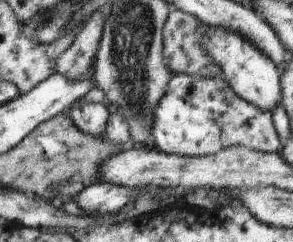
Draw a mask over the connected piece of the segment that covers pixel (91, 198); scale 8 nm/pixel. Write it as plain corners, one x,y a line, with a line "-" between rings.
96,183
76,194
76,205
86,214
116,213
130,198
142,189
123,188
117,185

